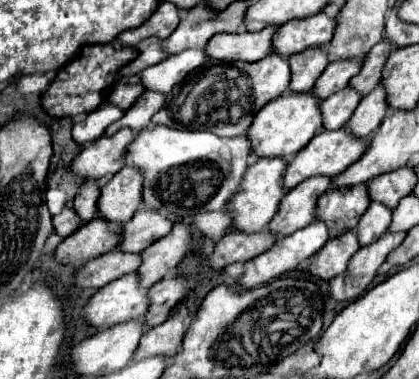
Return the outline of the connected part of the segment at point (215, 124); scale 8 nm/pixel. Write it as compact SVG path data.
M270 54L258 62L218 62L210 60L194 70L180 90L172 92L158 114L152 116L152 122L168 128L192 128L208 130L218 136L240 136L252 124L256 112L268 102L276 100L288 90L290 68L282 56Z

